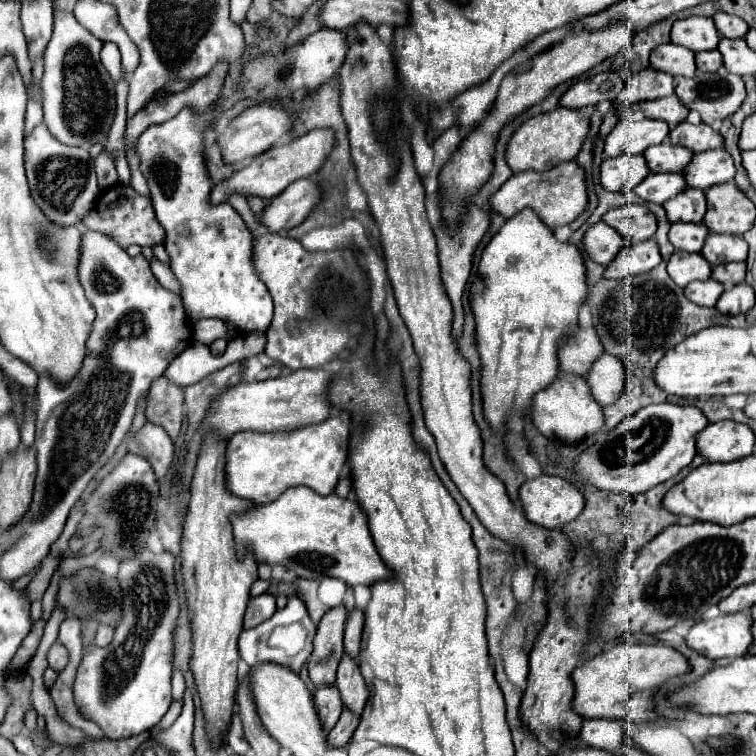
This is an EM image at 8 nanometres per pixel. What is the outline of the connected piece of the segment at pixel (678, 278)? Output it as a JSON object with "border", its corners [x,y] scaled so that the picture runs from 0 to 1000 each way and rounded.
{"border":[[[894,331],[884,347],[884,362],[897,378],[910,378],[915,370],[937,370],[942,362],[939,349],[929,336],[910,336],[905,331]]]}

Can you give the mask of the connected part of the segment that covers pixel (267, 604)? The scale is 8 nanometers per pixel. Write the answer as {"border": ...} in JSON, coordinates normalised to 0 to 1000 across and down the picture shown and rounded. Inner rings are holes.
{"border":[[[347,786],[331,794],[325,815],[323,815],[323,831],[336,831],[341,825],[347,825],[349,820],[354,820],[360,812],[365,810],[365,796],[362,788],[357,786]]]}

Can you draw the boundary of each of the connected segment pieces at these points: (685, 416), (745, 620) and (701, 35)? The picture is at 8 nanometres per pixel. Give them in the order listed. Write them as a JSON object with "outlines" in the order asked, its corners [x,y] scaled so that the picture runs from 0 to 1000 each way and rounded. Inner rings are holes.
{"outlines":[[[[889,532],[862,534],[844,548],[825,553],[817,566],[804,574],[802,587],[783,587],[762,608],[767,635],[794,648],[815,648],[844,653],[873,638],[892,632],[902,619],[913,616],[921,603],[921,577],[937,563],[937,553],[921,537],[899,537]]],[[[989,807],[974,812],[955,812],[944,820],[923,823],[910,836],[907,849],[939,873],[976,870],[984,868],[984,862],[995,854],[995,825],[997,820],[992,817]]],[[[913,21],[905,26],[894,26],[886,48],[892,58],[902,58],[915,69],[947,66],[952,56],[952,45],[942,24],[934,21]]]]}

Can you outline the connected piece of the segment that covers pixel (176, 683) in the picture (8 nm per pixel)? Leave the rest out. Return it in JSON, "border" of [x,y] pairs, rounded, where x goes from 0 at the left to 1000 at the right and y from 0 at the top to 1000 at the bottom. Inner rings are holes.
{"border":[[[233,886],[233,889],[228,892],[228,921],[230,921],[230,923],[241,923],[243,910],[246,910],[246,905],[243,905],[243,892],[241,892],[241,886]]]}

